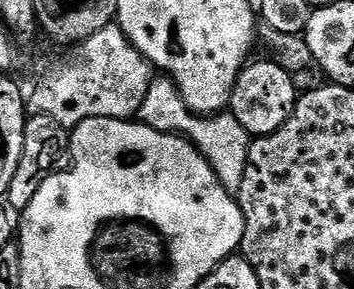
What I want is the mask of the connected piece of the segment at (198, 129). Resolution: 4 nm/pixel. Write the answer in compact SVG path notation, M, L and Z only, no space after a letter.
M155 77L154 83L148 88L148 96L144 96L144 104L140 104L140 112L136 115L137 121L152 128L156 132L177 134L187 138L208 160L215 176L220 180L228 193L237 195L240 184L244 180L244 168L248 164L248 152L252 135L236 120L236 116L229 112L212 115L197 114L190 110L182 99L176 83L169 77Z

